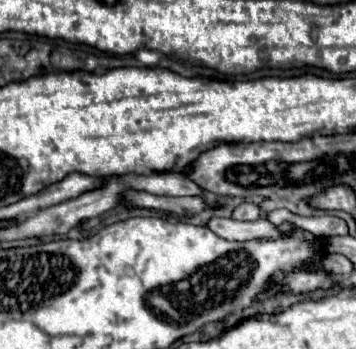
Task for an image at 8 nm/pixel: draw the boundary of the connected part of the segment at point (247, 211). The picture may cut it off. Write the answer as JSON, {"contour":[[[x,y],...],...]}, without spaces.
{"contour":[[[250,202],[240,204],[232,212],[232,218],[235,220],[254,221],[258,216],[260,216],[260,208]]]}

